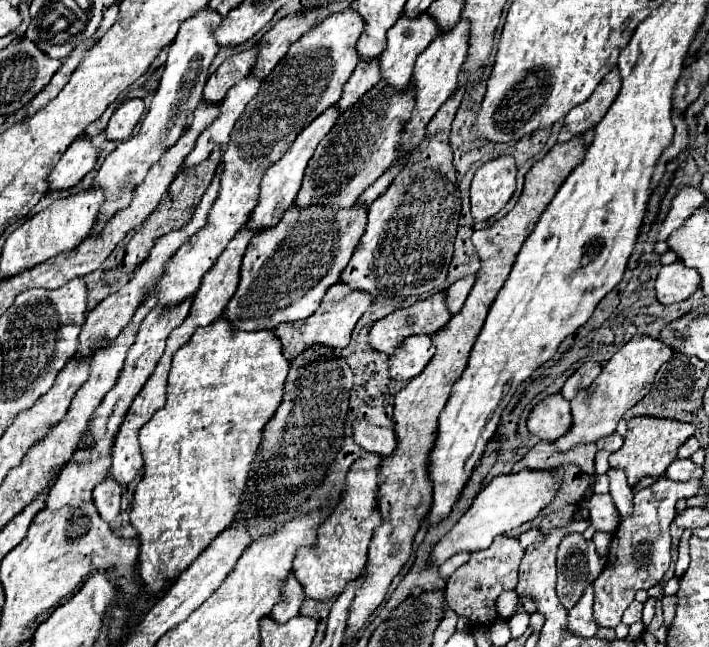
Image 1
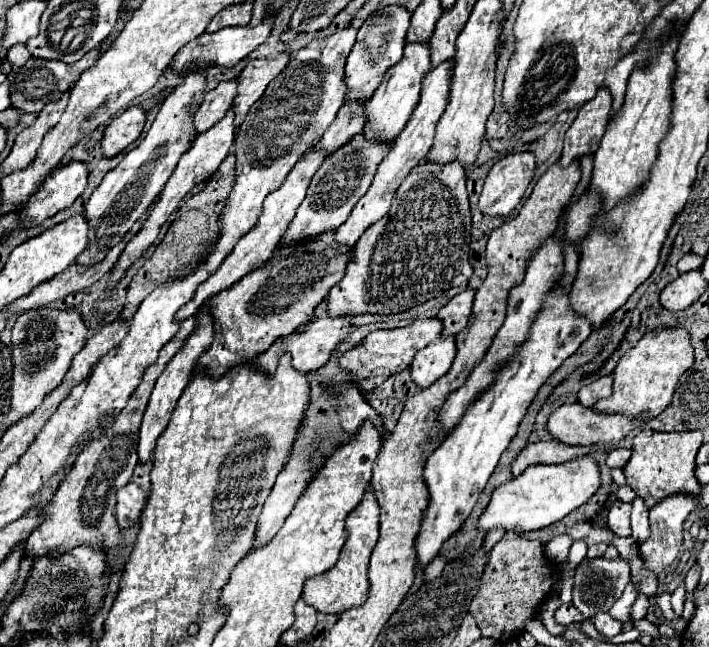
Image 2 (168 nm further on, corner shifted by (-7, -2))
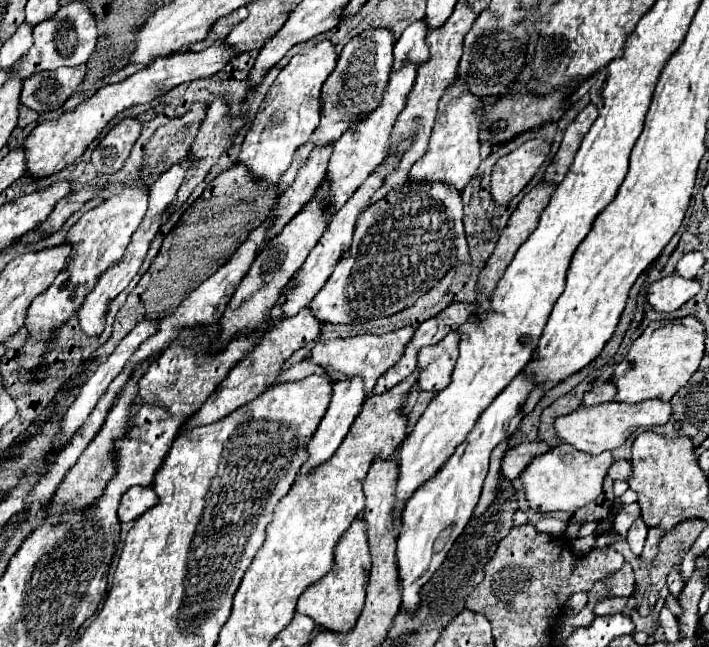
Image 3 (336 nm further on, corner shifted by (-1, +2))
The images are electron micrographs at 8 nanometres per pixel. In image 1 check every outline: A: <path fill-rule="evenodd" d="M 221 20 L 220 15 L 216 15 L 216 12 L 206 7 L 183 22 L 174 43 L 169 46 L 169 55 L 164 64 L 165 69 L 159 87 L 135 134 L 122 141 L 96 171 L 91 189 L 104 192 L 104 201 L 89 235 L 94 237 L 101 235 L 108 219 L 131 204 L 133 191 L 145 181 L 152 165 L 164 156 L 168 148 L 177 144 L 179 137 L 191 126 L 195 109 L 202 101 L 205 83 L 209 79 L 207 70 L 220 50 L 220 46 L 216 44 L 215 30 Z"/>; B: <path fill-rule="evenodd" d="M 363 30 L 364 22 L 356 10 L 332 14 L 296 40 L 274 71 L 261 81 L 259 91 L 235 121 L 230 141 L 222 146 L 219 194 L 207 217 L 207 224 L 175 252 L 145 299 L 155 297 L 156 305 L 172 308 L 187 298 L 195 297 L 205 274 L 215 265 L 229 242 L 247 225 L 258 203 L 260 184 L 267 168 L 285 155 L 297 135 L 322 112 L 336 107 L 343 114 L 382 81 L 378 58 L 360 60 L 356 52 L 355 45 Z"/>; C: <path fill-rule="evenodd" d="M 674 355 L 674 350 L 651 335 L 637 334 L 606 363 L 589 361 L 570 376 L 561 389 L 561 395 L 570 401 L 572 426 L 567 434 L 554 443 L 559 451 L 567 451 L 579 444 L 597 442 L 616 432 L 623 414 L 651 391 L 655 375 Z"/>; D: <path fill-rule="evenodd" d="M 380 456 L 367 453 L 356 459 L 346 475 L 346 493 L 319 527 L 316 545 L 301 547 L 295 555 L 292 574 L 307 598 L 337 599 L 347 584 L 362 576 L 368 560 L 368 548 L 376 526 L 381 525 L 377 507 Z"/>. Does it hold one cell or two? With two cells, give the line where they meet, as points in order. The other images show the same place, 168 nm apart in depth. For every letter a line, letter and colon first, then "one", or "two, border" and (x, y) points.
A: one
B: two, border (360, 61), (356, 64), (343, 85), (340, 97), (335, 104), (336, 106)
C: two, border (603, 364), (593, 381), (570, 401)
D: one

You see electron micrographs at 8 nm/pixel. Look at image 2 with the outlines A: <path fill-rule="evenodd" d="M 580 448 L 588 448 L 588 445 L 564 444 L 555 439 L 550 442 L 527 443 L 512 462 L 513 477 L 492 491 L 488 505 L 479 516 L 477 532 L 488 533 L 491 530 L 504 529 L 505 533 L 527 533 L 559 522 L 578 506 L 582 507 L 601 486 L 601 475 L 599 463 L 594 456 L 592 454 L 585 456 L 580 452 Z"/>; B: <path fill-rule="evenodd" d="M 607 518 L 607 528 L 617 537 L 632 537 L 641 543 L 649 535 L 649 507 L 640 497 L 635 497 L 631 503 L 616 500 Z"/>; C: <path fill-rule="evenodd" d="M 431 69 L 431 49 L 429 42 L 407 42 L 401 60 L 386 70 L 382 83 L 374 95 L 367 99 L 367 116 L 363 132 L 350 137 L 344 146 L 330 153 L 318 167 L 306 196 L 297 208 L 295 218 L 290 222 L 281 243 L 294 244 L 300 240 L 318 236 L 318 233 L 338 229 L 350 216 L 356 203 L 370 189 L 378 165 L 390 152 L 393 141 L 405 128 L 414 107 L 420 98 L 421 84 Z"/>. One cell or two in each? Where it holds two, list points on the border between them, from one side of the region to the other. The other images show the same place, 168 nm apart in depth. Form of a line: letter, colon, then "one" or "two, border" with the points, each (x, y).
A: two, border (584, 456), (574, 457), (562, 463), (532, 464), (519, 475), (513, 477)
B: two, border (631, 503), (629, 515), (631, 536)
C: two, border (362, 133), (368, 138), (381, 139), (392, 143)

